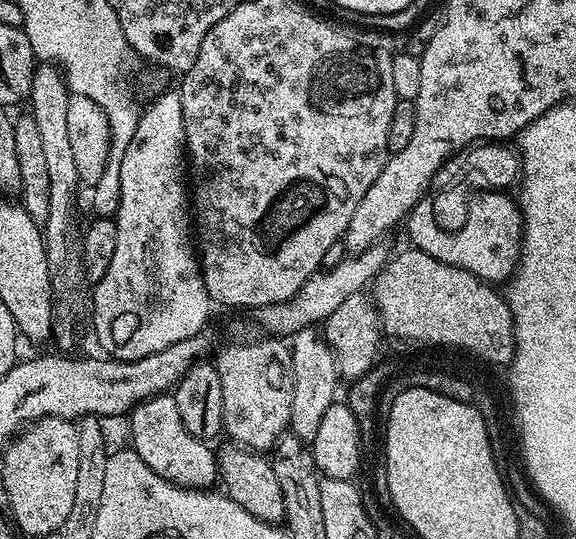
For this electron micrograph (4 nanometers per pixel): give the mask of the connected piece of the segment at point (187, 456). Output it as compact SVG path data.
M163 395L161 397L149 397L146 401L140 402L134 406L128 414L130 420L130 441L133 451L136 455L140 455L140 459L144 459L144 463L148 463L148 467L152 467L152 471L156 471L156 475L160 475L164 479L168 479L174 485L179 485L185 489L204 489L209 490L210 485L219 480L218 476L218 458L215 450L210 450L211 446L207 442L202 441L196 435L192 435L188 431L188 427L184 427L184 419L180 419L180 411L176 407L176 399L172 395Z

